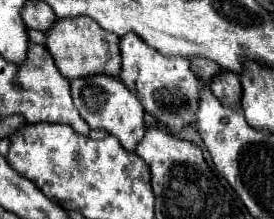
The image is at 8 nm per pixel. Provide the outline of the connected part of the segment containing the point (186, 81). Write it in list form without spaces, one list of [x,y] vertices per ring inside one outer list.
[[[124,34],[120,38],[122,72],[120,80],[124,86],[142,102],[144,110],[152,114],[166,130],[180,130],[194,124],[194,112],[198,110],[200,78],[190,70],[190,62],[182,56],[164,56],[152,46],[146,46],[138,34]]]

